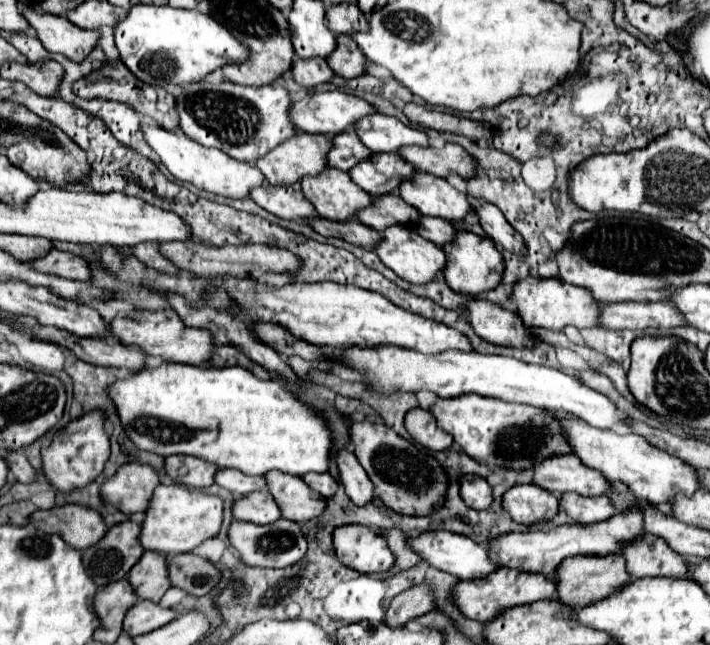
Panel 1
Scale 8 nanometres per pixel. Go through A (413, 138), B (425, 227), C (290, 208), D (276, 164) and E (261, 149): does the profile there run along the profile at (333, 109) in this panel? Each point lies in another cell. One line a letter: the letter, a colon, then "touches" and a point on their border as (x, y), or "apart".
A: touches (363, 118)
B: apart
C: apart
D: touches (315, 133)
E: touches (290, 118)

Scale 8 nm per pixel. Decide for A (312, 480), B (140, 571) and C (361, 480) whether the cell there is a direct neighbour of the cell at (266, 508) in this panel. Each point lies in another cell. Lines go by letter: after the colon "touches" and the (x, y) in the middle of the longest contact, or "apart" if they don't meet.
A: apart
B: apart
C: apart

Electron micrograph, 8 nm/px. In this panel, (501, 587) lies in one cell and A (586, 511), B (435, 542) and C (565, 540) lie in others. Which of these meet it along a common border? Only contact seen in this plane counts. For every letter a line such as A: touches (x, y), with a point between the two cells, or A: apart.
A: apart
B: touches (477, 578)
C: touches (522, 570)

